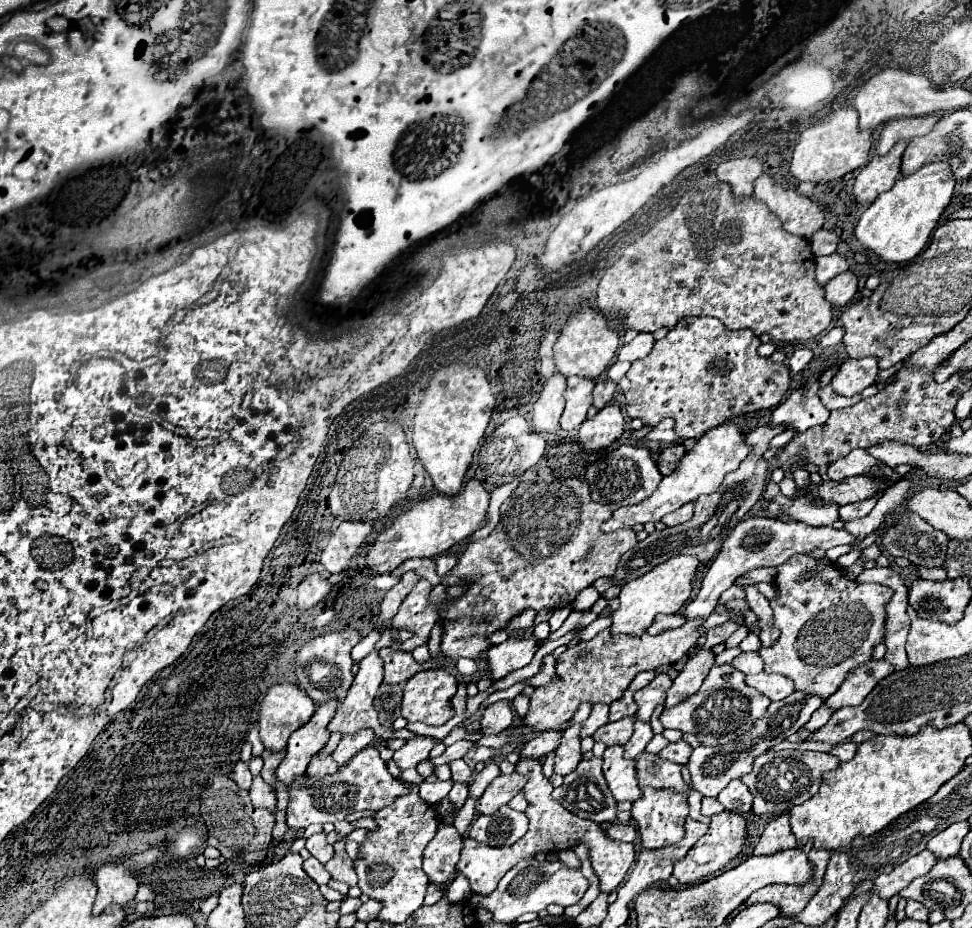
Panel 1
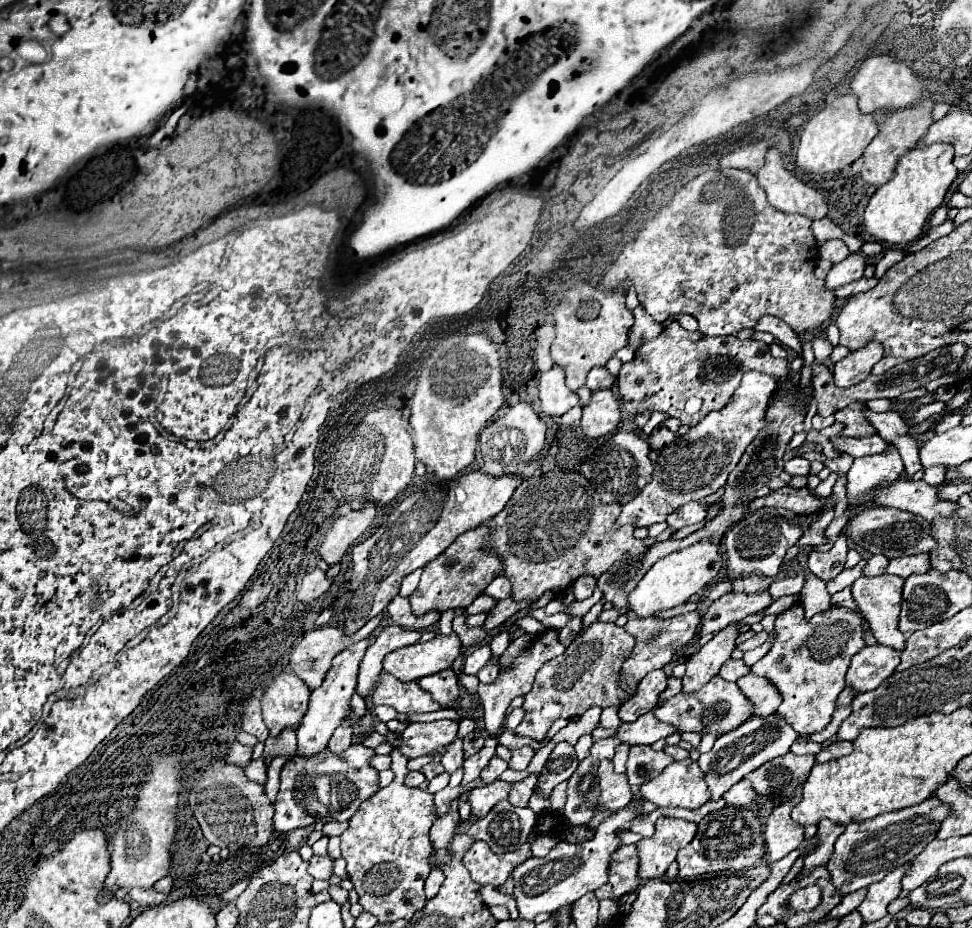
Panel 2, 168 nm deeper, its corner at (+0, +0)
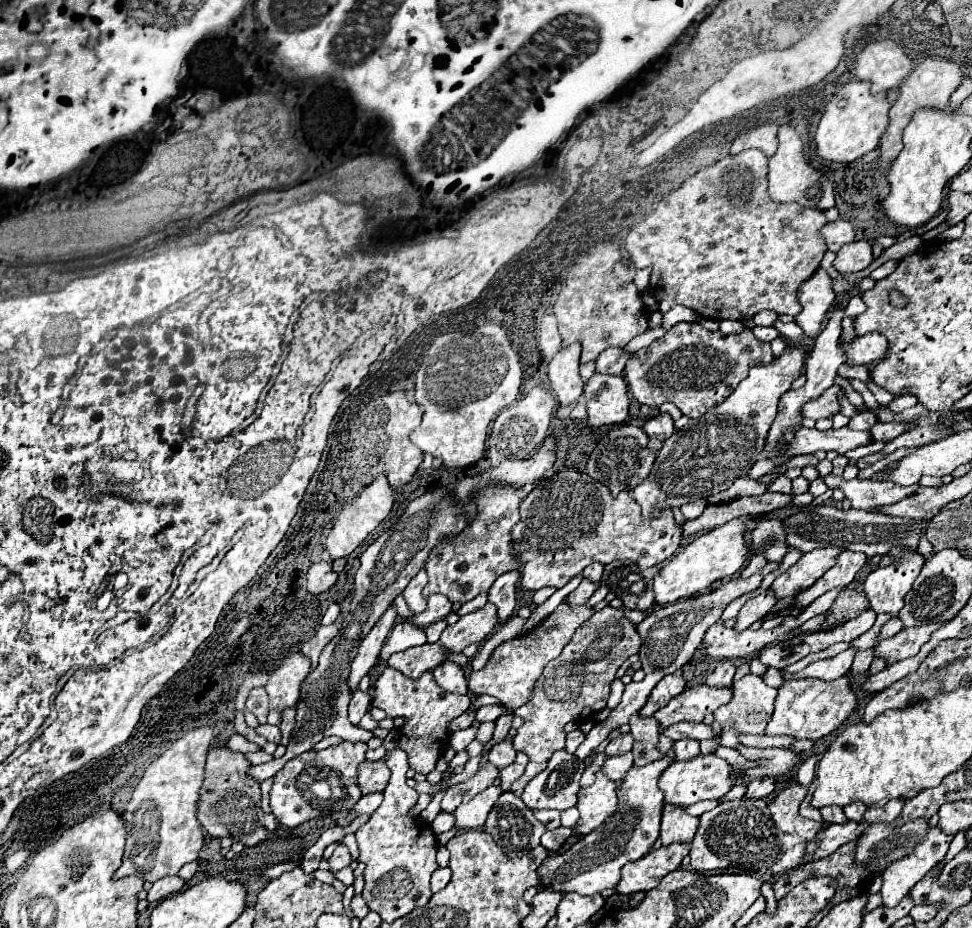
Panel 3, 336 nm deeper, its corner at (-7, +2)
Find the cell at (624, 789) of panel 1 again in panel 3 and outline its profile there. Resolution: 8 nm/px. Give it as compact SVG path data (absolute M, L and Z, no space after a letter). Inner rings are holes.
M601 771L595 773L595 783L591 787L585 787L579 791L577 809L581 813L581 819L577 827L573 829L575 835L583 837L603 825L607 817L611 817L617 809L617 797L615 797L615 785L609 777L605 777Z

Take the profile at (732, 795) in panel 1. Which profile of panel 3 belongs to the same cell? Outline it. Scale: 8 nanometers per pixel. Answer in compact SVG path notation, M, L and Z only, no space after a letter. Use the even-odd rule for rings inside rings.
M771 777L753 779L753 781L749 783L747 797L751 797L751 799L761 799L761 797L767 797L767 795L771 795L771 793L773 793L775 783L777 783L777 781L775 781L775 779L771 779Z

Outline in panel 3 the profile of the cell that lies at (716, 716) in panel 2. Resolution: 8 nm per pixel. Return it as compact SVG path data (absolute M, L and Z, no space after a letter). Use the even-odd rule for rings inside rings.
M709 685L687 687L679 697L671 699L667 707L659 709L653 717L659 721L661 729L667 729L679 721L693 719L701 723L707 713L713 713L731 699L731 689L715 689Z

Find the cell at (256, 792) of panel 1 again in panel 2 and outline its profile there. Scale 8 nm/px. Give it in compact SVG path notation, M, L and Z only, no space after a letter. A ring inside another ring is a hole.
M254 759L246 765L246 777L258 785L266 785L266 765L264 765L264 759Z

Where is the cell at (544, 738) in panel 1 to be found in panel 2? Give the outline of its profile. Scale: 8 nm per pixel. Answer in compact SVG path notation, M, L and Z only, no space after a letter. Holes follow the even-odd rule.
M522 747L522 749L516 749L512 751L512 759L510 759L510 769L526 769L526 765L530 763L530 759L534 757L534 749L532 747Z

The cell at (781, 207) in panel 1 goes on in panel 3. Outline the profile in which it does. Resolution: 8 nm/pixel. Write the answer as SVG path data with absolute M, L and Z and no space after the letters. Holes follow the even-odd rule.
M781 125L777 137L779 137L779 149L769 159L769 195L771 199L777 203L801 203L803 207L815 207L821 211L835 207L833 183L807 163L803 155L803 141L799 133L791 125Z

